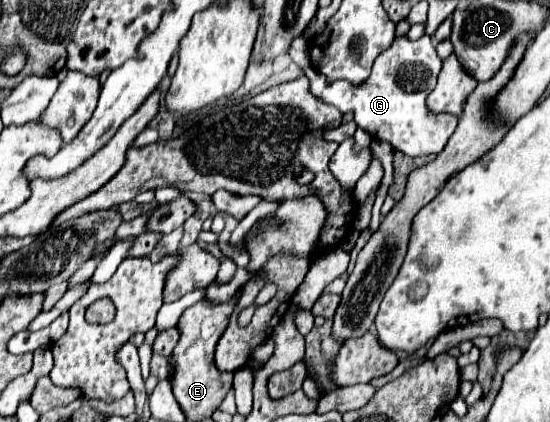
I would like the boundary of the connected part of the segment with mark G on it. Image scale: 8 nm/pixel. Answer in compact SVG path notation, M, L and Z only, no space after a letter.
M401 35L393 39L391 47L385 49L379 59L375 59L371 75L361 85L349 81L327 81L327 77L313 67L307 67L305 75L311 79L315 95L337 107L341 113L351 111L355 115L353 121L375 139L391 143L393 149L399 149L409 157L421 157L429 153L437 155L457 127L455 115L451 115L451 121L443 121L443 113L433 113L427 107L427 97L435 89L441 65L443 61L439 59L429 35L423 35L417 41Z

